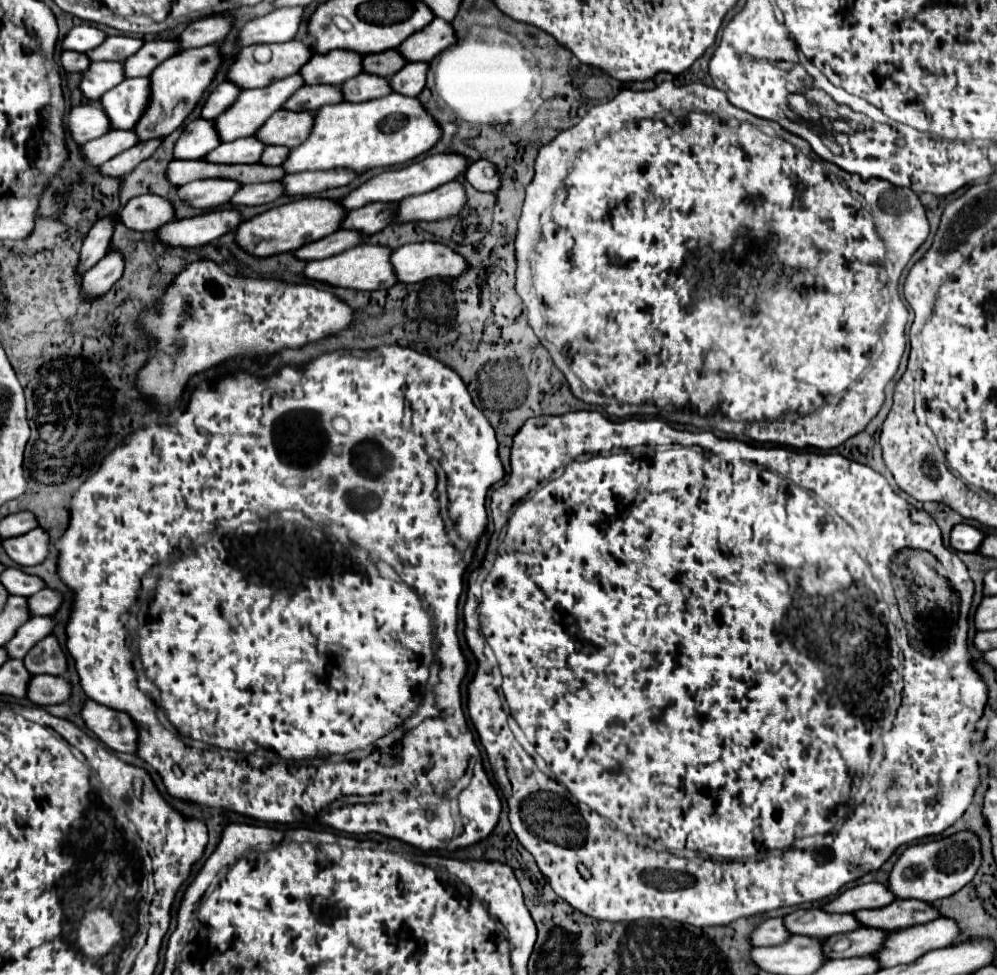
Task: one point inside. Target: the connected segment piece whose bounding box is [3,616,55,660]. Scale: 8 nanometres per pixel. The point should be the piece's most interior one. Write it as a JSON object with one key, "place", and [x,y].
{"place":[34,629]}

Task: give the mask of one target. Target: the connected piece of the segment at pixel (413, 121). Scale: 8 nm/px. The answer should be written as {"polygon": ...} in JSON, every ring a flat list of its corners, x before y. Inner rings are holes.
{"polygon":[[389,94,369,102,341,102,333,106,319,108,313,116,313,128,309,138,293,148,287,160,281,164,285,174,305,172,305,170,333,170,347,168,351,172,363,174,371,168,385,168,409,162,419,154,431,150,441,138,441,128,425,112,417,98]]}

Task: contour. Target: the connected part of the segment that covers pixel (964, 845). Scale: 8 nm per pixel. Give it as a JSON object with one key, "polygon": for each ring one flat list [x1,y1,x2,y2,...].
{"polygon":[[957,832,949,838,929,840,925,844,915,844,903,850,897,858,887,888,893,892,895,900,921,900,935,902,959,892,981,866,979,838,973,832]]}

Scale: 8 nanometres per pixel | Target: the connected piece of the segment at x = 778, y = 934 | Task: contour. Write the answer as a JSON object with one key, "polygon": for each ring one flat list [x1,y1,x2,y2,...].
{"polygon":[[769,918,761,922,749,936,751,946,773,946,787,940,791,934,783,926,783,918]]}

